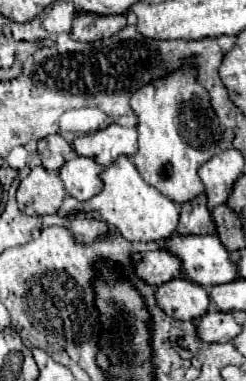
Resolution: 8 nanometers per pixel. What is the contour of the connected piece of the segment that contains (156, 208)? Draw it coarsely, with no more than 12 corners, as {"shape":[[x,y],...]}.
{"shape":[[129,157],[101,173],[103,189],[57,215],[95,211],[127,241],[175,233],[179,205],[147,185]]}

